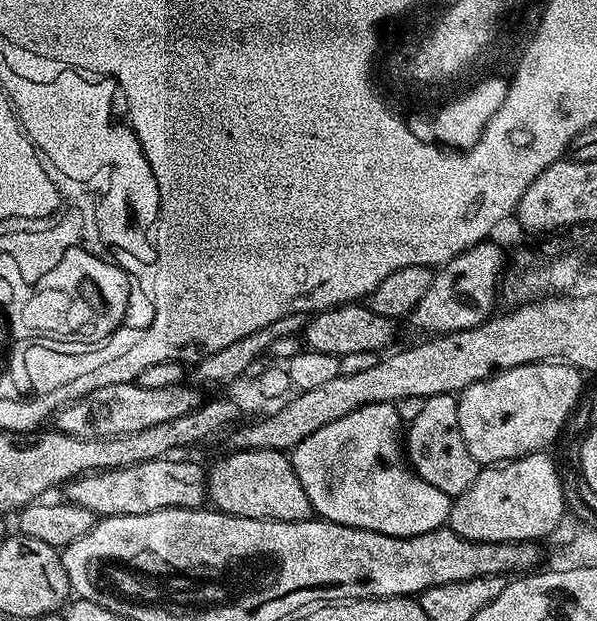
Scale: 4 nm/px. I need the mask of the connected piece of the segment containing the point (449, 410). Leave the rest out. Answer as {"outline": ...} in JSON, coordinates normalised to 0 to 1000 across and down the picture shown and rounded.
{"outline":[[[730,634],[715,638],[698,652],[700,665],[687,683],[687,691],[677,696],[677,728],[683,736],[683,746],[693,755],[693,762],[710,776],[730,783],[730,789],[744,789],[744,795],[764,800],[777,795],[791,776],[797,776],[804,749],[799,741],[784,731],[784,718],[777,718],[777,699],[771,699],[771,673],[767,671],[767,638],[760,634]]]}

